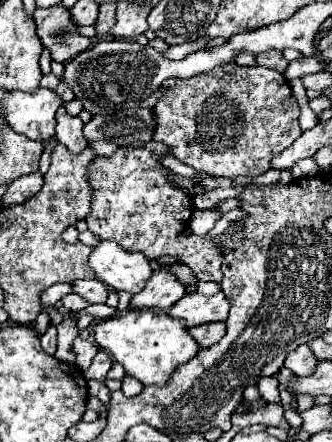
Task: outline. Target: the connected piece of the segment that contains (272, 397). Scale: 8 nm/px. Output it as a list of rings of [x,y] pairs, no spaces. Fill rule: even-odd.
[[[268,376],[262,382],[258,382],[258,388],[260,388],[260,394],[268,402],[274,402],[274,404],[282,406],[282,398],[280,398],[280,392],[278,392],[278,380],[274,376]]]

